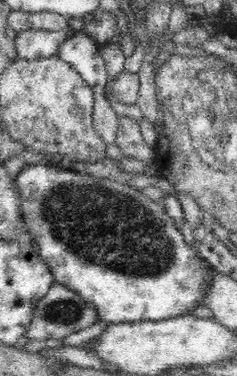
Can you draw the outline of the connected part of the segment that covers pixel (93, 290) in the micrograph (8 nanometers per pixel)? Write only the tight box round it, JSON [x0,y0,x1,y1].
[19,164,216,324]

